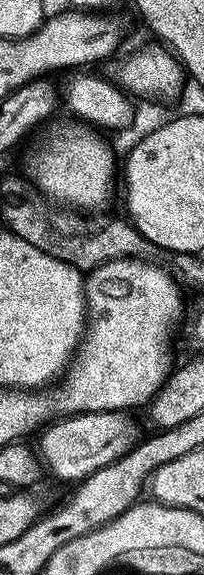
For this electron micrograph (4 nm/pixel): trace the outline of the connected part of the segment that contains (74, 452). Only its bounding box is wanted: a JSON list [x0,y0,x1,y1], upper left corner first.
[40,411,137,479]

